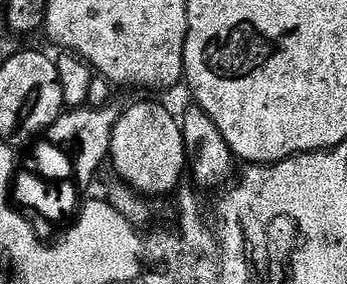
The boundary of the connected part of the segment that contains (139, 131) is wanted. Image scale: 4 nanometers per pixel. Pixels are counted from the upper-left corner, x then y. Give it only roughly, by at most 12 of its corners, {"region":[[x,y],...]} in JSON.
{"region":[[158,102],[119,113],[110,164],[148,198],[188,164],[180,121]]}

